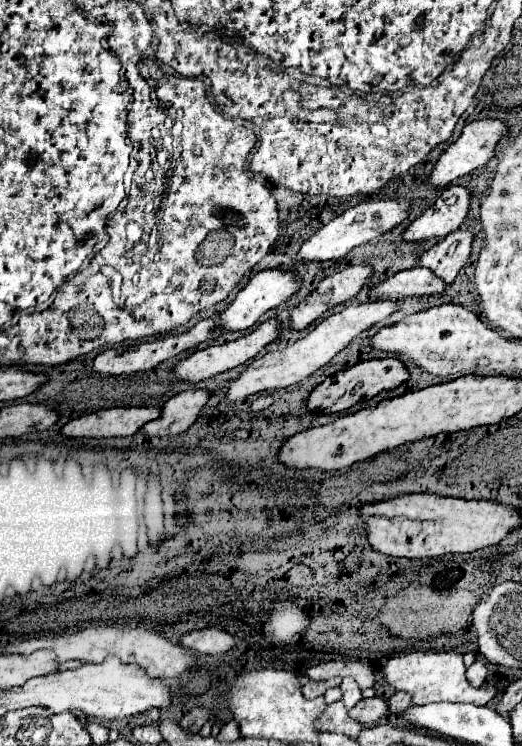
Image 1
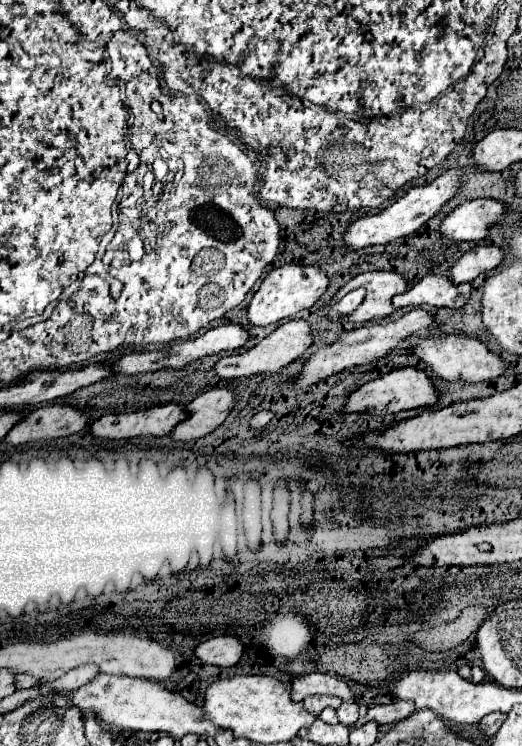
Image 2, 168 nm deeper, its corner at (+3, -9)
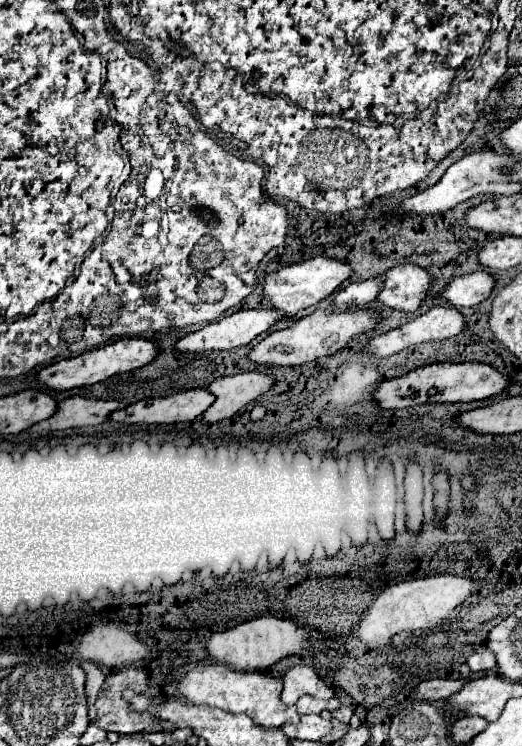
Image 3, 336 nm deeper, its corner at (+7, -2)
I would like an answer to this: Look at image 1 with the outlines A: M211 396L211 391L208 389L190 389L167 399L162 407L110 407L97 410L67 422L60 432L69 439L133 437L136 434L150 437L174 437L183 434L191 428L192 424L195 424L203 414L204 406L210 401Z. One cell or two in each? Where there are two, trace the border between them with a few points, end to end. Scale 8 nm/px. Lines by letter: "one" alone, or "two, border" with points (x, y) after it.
A: two, border (162, 407), (158, 417), (148, 422), (139, 431), (140, 433)

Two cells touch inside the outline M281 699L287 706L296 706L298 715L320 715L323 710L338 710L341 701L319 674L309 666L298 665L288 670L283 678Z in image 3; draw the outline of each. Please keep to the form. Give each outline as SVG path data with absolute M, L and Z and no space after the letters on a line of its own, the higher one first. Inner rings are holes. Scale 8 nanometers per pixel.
M298 665L288 670L283 678L281 699L287 706L296 705L301 696L313 696L320 700L331 700L334 690L319 678L319 674L309 666Z
M301 696L296 702L296 711L298 715L301 714L314 714L320 715L323 710L329 710L332 713L333 710L338 710L341 706L341 701L338 697L333 697L331 700L320 700L313 698L313 696Z

